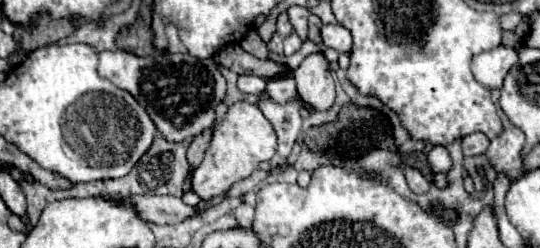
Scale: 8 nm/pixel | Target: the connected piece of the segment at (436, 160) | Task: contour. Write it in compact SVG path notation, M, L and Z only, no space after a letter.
M436 144L430 148L428 152L428 162L432 166L434 172L448 172L450 170L450 164L448 164L448 154L446 154L446 148Z

